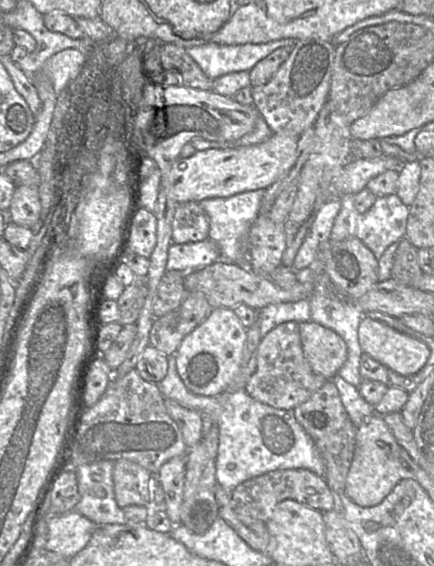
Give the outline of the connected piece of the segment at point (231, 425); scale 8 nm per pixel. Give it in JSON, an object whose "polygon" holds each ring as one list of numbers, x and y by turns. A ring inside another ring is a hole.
{"polygon":[[176,353,168,356,168,371,158,384,165,398,201,414,210,414,219,424,219,446,216,457,216,482,232,493,248,479,281,469,308,469,324,477,326,467,313,439,296,420,293,410,282,410,251,397,244,389,217,396,191,392,177,370]]}

